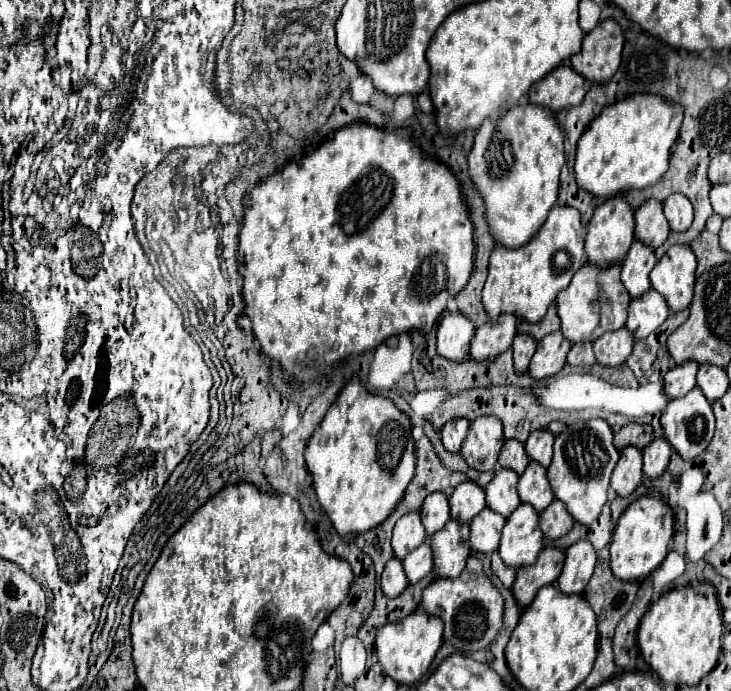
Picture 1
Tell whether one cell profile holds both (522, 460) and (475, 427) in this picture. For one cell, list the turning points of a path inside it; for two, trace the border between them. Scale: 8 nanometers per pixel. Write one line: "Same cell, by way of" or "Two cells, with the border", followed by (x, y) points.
Two cells, with the border (498, 468), (498, 458), (502, 446), (504, 445), (504, 442), (507, 439)

